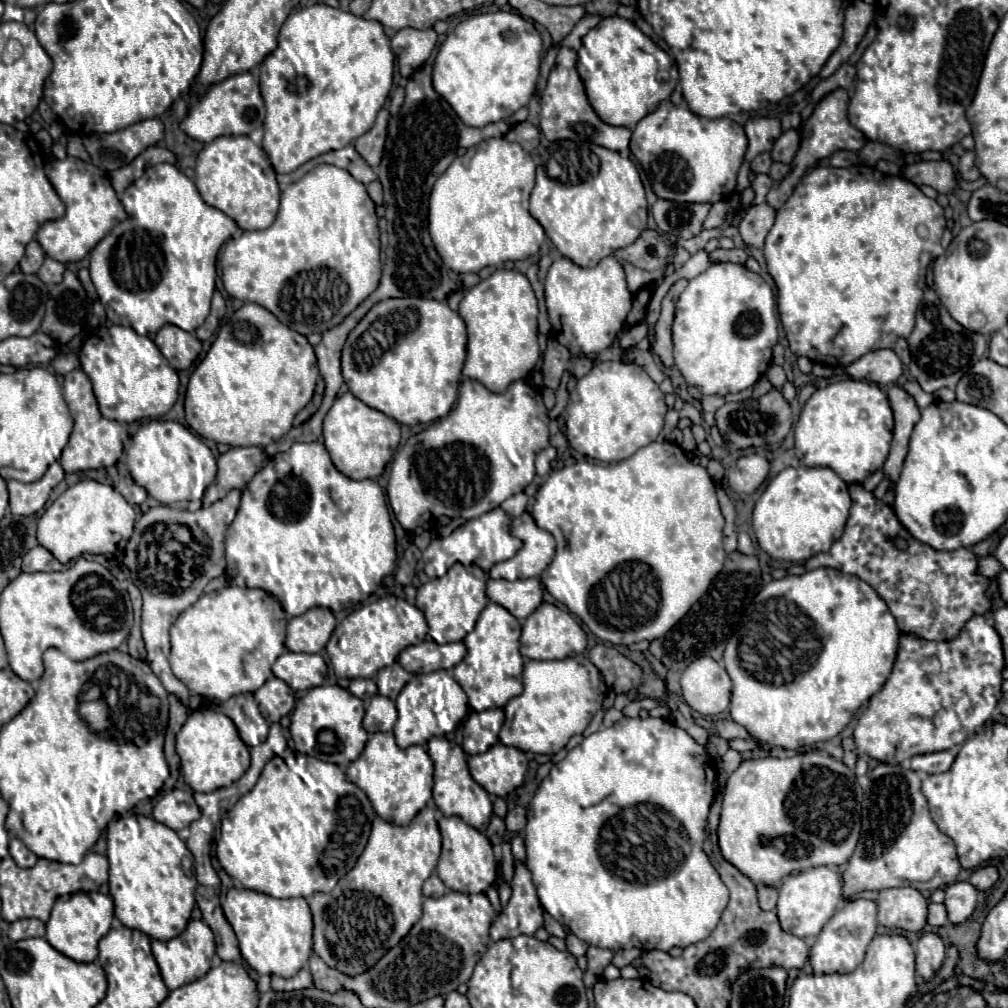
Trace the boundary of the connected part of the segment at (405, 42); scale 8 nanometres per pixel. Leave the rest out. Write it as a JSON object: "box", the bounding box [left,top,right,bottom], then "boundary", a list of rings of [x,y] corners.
{"box":[392,29,438,77],"boundary":[[[400,29],[392,37],[392,51],[398,57],[398,69],[404,77],[410,77],[424,61],[432,55],[432,49],[436,45],[438,35],[434,29],[418,31],[418,29]]]}

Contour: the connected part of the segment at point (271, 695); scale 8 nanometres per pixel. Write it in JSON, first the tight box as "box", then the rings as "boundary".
{"box":[256,677,294,723],"boundary":[[[270,677],[256,693],[256,703],[260,705],[260,713],[268,723],[280,721],[294,709],[294,693],[292,689],[280,681],[278,677]]]}

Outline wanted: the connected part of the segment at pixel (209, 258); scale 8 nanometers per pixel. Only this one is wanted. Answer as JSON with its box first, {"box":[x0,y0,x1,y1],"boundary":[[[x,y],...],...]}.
{"box":[88,163,238,337],"boundary":[[[170,163],[148,167],[144,175],[120,195],[120,201],[132,221],[116,225],[104,241],[92,249],[88,267],[108,319],[116,325],[128,325],[146,337],[156,335],[158,329],[168,323],[194,333],[210,313],[210,299],[216,290],[216,255],[220,245],[238,229],[236,223],[220,209],[206,205],[192,179]]]}

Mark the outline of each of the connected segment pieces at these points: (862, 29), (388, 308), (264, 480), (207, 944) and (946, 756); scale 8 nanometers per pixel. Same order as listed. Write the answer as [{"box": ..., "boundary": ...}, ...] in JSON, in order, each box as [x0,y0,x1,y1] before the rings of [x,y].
[{"box":[844,1,874,51],"boundary":[[[854,1],[846,9],[846,21],[844,21],[844,43],[850,51],[856,49],[860,39],[864,37],[870,21],[874,17],[874,7],[864,1]]]},{"box":[342,297,466,425],"boundary":[[[424,297],[384,299],[352,329],[342,351],[348,389],[368,407],[404,425],[446,417],[458,397],[466,359],[466,327],[446,303]]]},{"box":[226,441,397,617],"boundary":[[[320,441],[294,443],[288,451],[274,455],[268,461],[268,465],[260,473],[256,473],[256,477],[242,491],[240,509],[236,513],[236,519],[232,521],[232,525],[226,531],[226,563],[228,563],[226,575],[228,575],[228,579],[232,583],[240,585],[240,587],[258,587],[258,589],[264,589],[264,591],[272,593],[282,603],[284,611],[288,615],[292,615],[292,617],[302,615],[312,607],[326,607],[326,609],[332,609],[332,611],[342,611],[342,609],[348,609],[348,607],[356,607],[358,603],[362,603],[380,585],[380,581],[386,575],[391,575],[394,572],[397,558],[394,527],[391,523],[386,495],[382,491],[382,487],[372,479],[355,481],[354,479],[348,479],[348,477],[344,479],[342,473],[336,475],[336,469],[334,469],[330,455],[328,455],[326,447]]]},{"box":[152,921,216,991],"boundary":[[[190,921],[182,935],[168,939],[168,941],[156,941],[154,939],[152,941],[152,953],[154,953],[154,959],[160,967],[160,973],[164,977],[166,987],[172,991],[172,989],[178,989],[180,985],[186,985],[186,983],[192,983],[196,979],[204,977],[204,973],[212,965],[216,945],[214,945],[212,931],[208,929],[208,925],[204,921]]]},{"box":[912,751,954,773],"boundary":[[[938,751],[938,753],[924,753],[912,757],[912,769],[924,771],[924,773],[944,773],[952,767],[954,755],[950,751]]]}]

